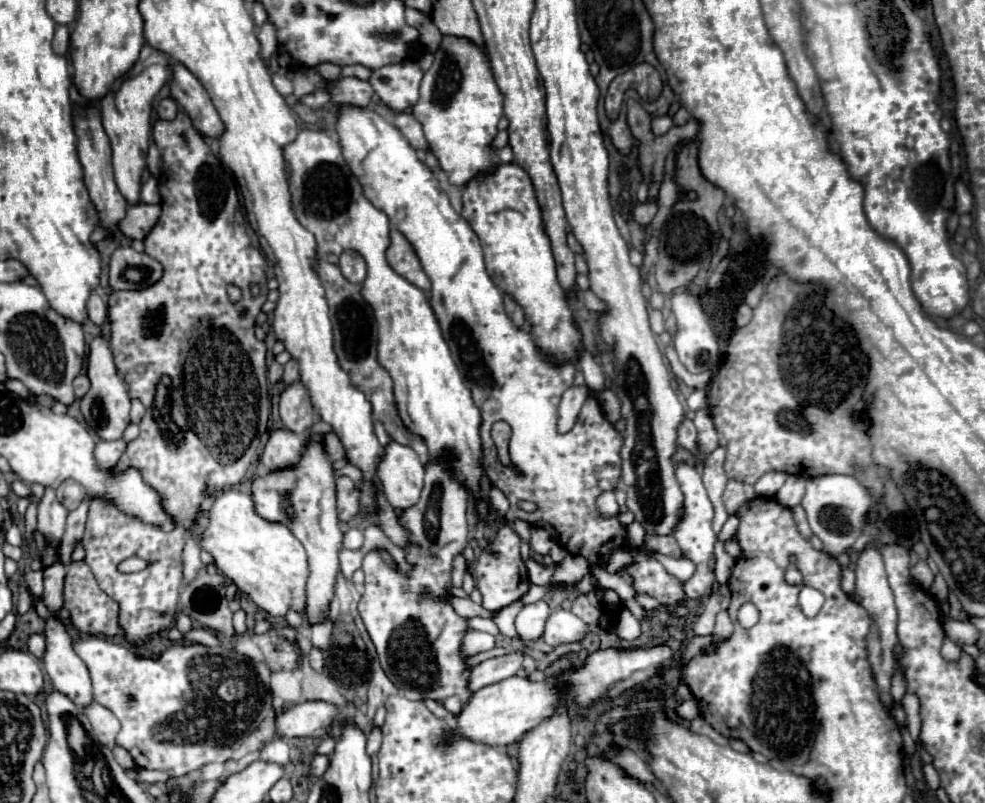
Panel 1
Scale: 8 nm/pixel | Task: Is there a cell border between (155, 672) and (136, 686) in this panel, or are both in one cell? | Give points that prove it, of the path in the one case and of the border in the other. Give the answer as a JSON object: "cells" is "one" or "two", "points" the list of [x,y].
{"cells":"one","points":[[144,675]]}

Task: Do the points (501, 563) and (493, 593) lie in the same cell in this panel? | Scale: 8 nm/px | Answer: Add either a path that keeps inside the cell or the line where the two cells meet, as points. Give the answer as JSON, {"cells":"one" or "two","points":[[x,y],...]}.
{"cells":"one","points":[[499,578]]}

